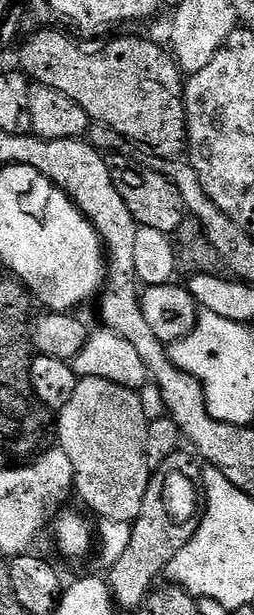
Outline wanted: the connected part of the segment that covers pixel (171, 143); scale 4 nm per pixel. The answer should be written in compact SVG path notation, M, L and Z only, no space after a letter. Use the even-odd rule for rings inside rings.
M53 25L42 27L40 30L34 31L25 40L26 43L21 47L21 63L20 70L29 76L34 84L42 83L51 89L59 89L59 93L71 97L71 101L75 101L75 105L79 105L79 109L83 109L83 113L87 113L90 120L94 124L101 124L110 127L120 137L130 139L133 143L146 143L153 151L158 151L161 155L173 155L169 157L177 157L177 155L186 150L187 140L189 137L189 126L185 120L185 84L183 82L183 72L174 56L168 50L161 51L161 47L157 43L152 43L149 39L136 39L133 35L125 35L122 39L109 39L106 43L100 43L97 39L76 39L73 35L68 35L65 31L56 31Z

